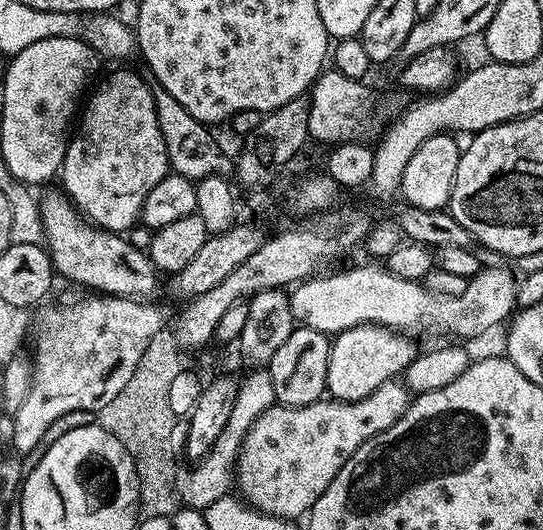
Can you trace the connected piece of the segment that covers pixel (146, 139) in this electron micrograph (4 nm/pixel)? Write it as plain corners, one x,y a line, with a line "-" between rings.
114,71
99,85
98,92
92,95
85,100
80,115
82,128
78,136
76,131
69,140
66,156
62,158
61,186
65,194
70,196
71,203
89,222
106,231
126,233
133,221
135,223
139,218
144,197
156,185
160,185
160,181
171,170
169,157
166,155
164,137
160,133
153,95
141,74
138,76
134,71

